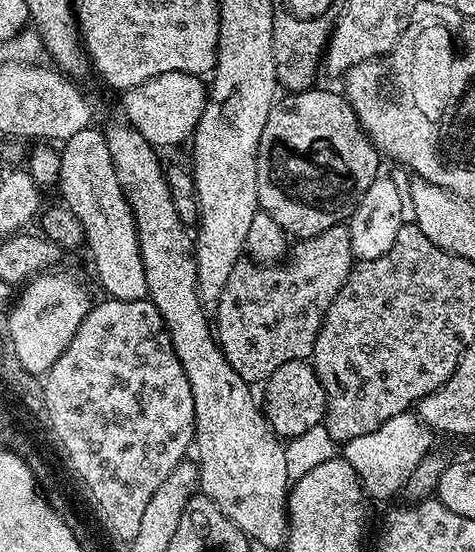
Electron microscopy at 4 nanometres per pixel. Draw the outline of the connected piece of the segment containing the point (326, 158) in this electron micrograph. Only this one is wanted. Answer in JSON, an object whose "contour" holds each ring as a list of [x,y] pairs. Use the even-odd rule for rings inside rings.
{"contour":[[[318,90],[286,93],[275,102],[268,113],[268,121],[264,121],[264,133],[260,133],[256,157],[256,193],[261,214],[272,217],[287,236],[298,241],[311,239],[324,233],[324,229],[339,226],[357,207],[368,185],[380,175],[380,153],[366,135],[366,130],[358,124],[345,94]]]}

